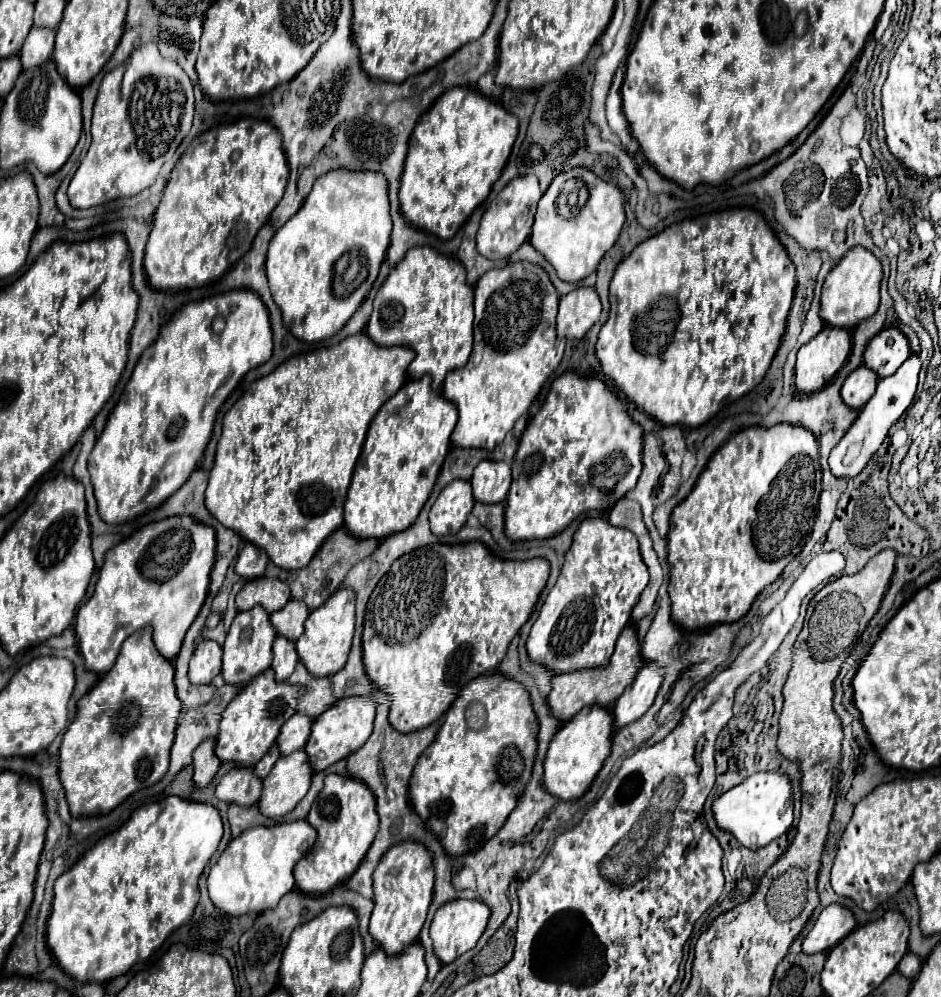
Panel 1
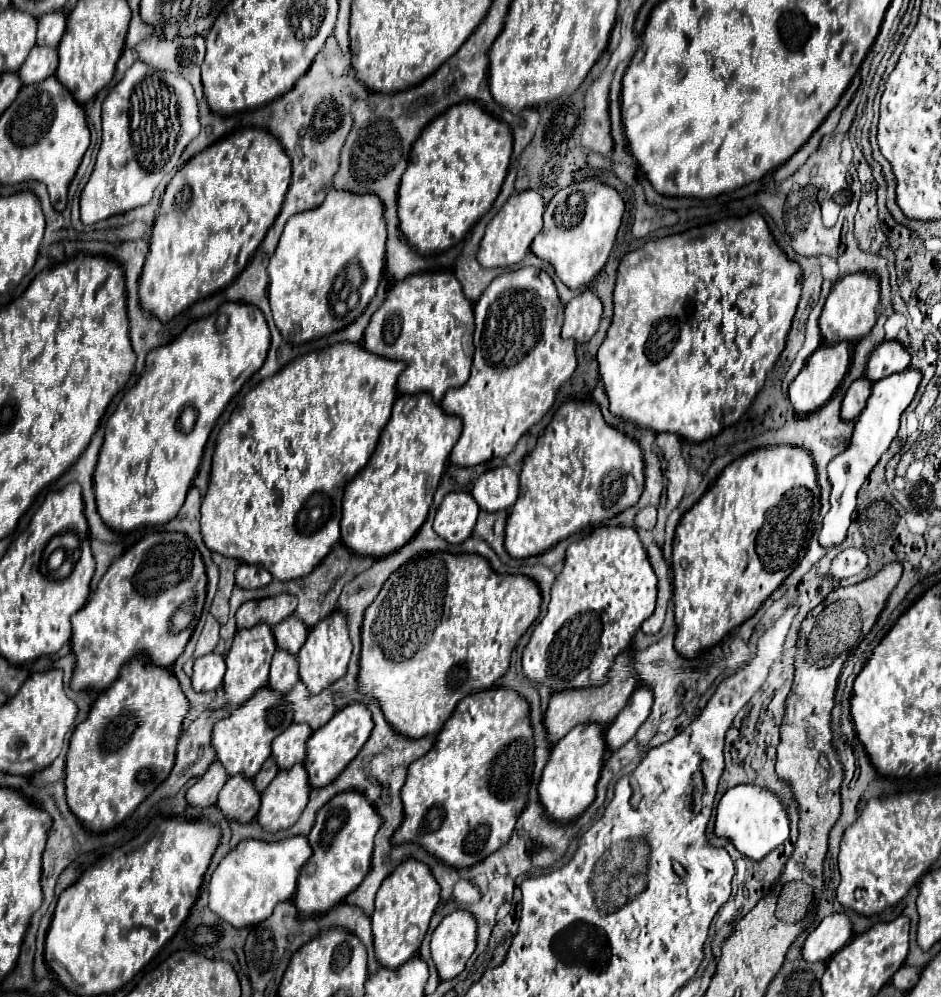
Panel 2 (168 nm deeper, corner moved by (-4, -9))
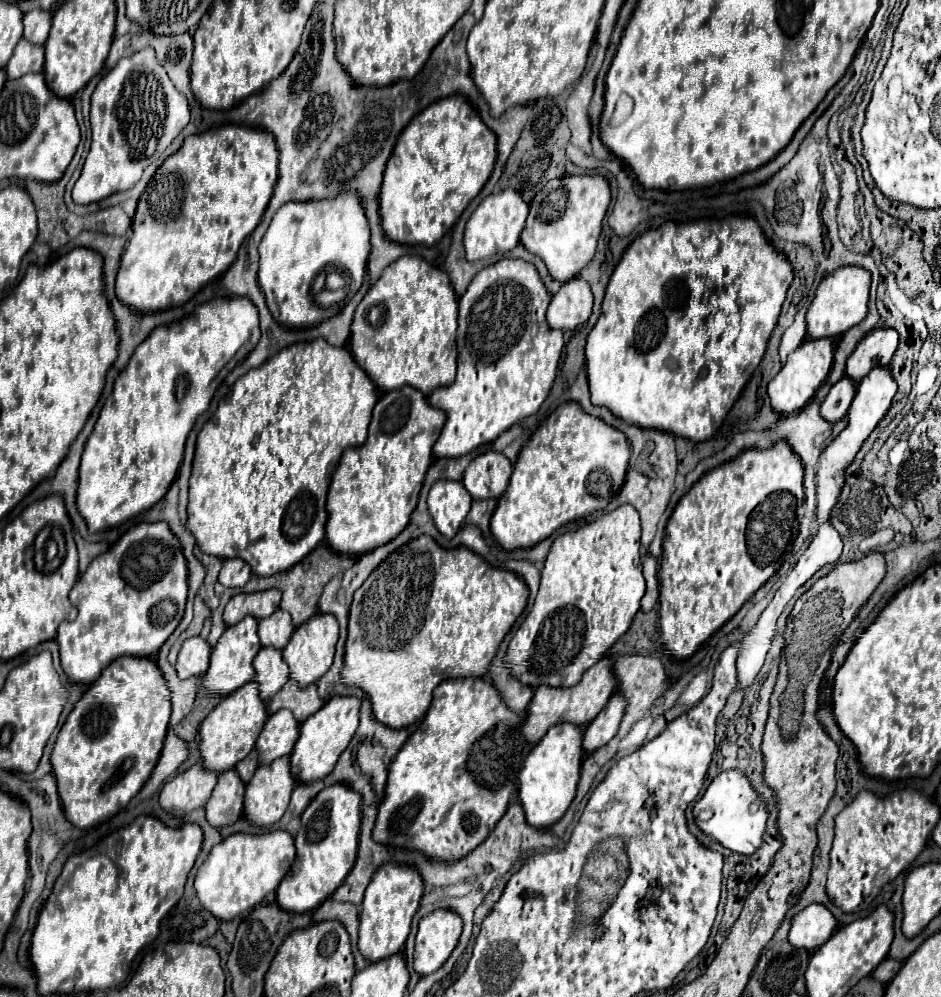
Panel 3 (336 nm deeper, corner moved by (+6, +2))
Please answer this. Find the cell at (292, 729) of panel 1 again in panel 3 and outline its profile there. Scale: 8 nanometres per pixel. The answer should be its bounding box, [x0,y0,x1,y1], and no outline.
[256,710,300,764]

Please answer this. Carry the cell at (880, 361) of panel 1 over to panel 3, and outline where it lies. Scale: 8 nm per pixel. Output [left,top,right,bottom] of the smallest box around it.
[846,328,898,382]

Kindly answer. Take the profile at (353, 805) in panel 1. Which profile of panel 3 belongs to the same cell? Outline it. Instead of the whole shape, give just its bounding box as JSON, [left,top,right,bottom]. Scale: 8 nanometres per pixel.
[276,784,362,912]

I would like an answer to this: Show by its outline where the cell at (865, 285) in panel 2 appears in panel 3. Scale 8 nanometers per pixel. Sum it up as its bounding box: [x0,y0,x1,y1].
[808,266,870,338]

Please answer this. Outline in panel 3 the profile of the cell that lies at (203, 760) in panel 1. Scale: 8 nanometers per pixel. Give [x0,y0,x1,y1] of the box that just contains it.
[160,762,216,816]

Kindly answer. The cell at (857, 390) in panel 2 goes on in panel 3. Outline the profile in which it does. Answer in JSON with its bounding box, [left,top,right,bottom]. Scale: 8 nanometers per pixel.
[820,376,856,422]

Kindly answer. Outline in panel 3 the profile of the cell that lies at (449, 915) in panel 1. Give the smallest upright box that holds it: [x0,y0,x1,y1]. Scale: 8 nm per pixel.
[414,910,462,976]

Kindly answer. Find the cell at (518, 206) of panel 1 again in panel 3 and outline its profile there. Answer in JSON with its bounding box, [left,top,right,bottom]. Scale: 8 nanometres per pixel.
[464,188,528,262]

